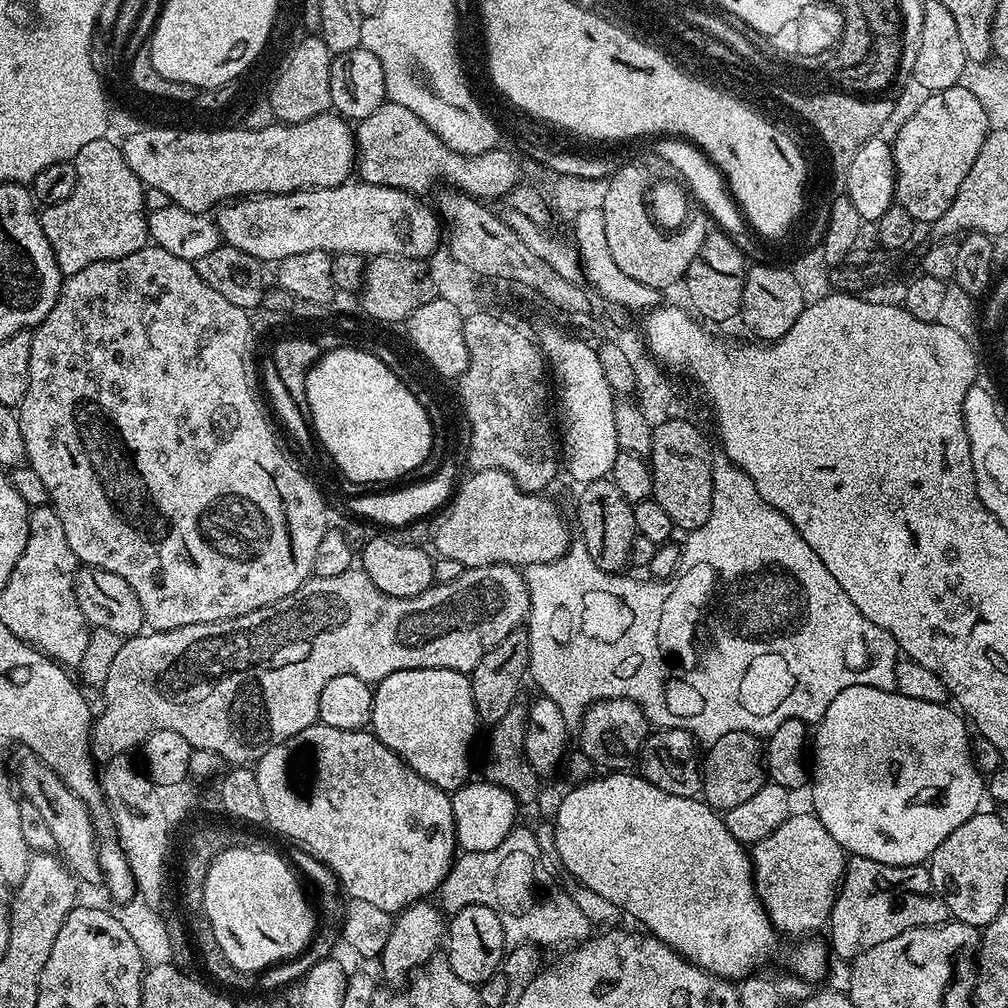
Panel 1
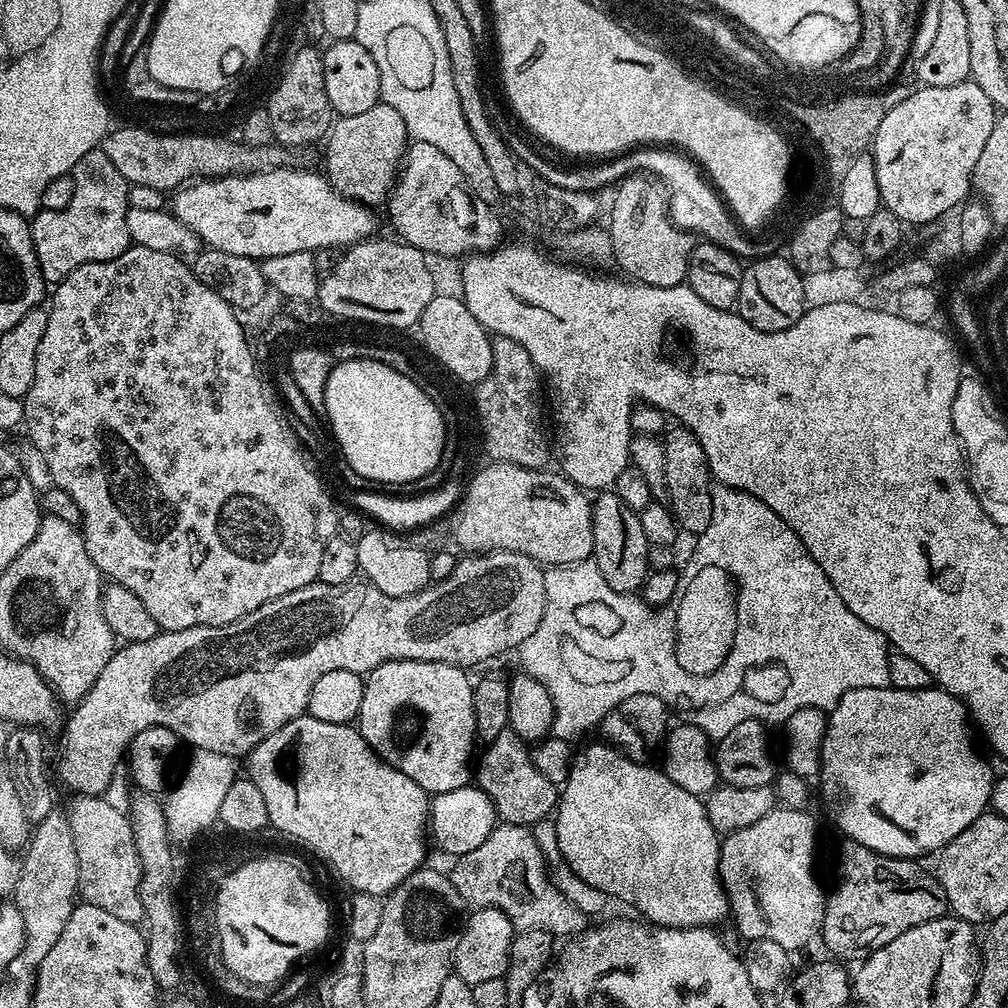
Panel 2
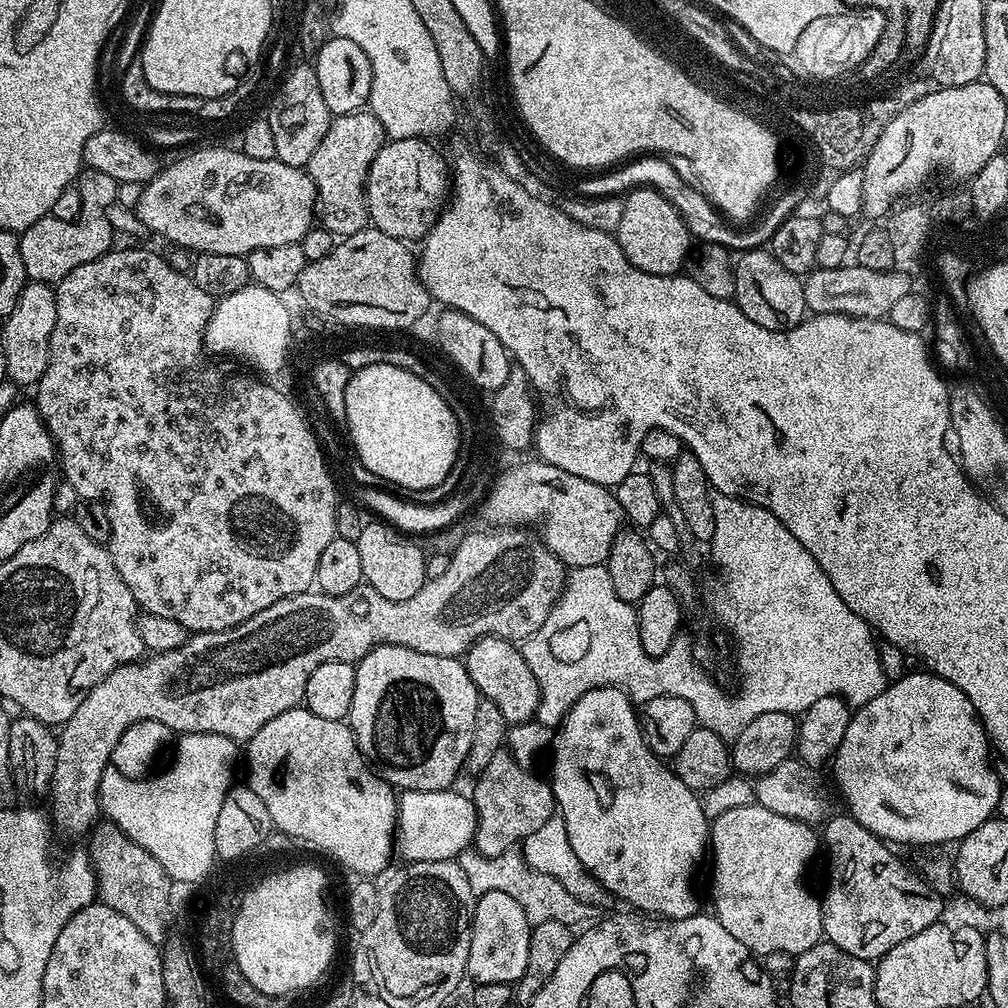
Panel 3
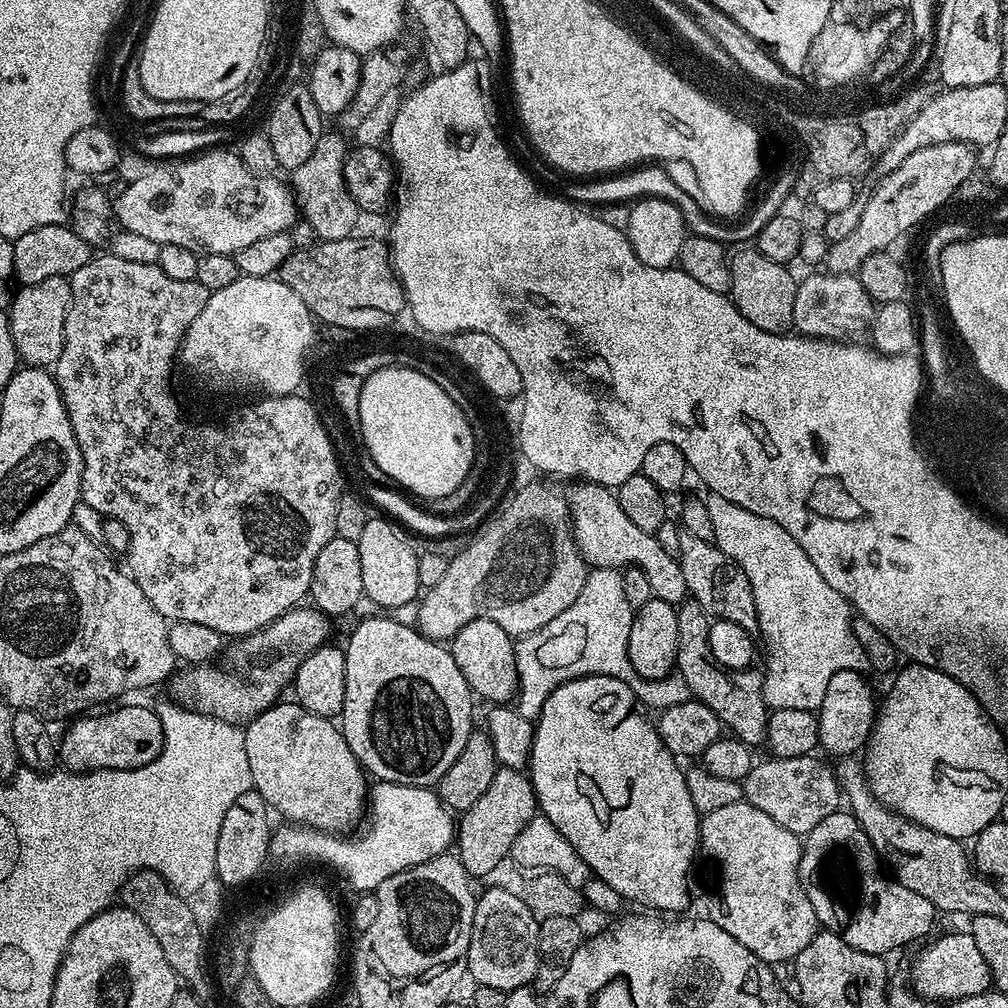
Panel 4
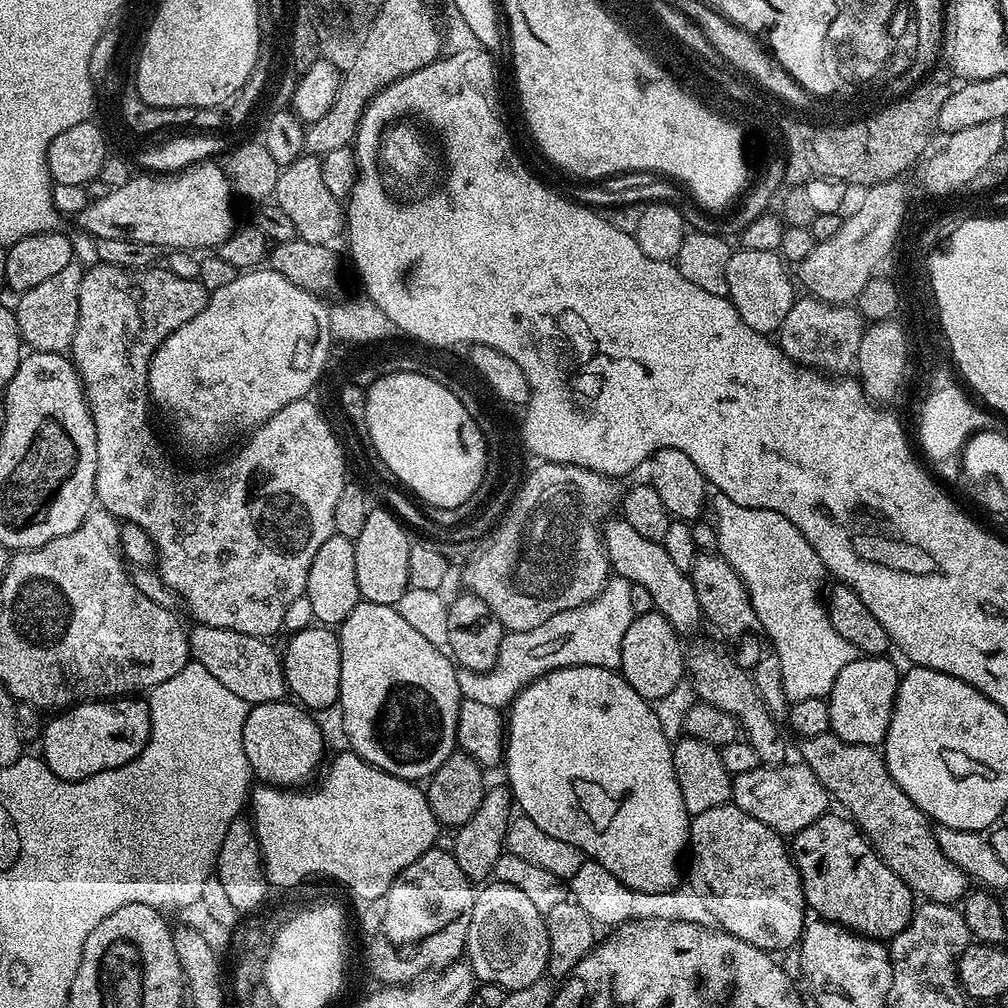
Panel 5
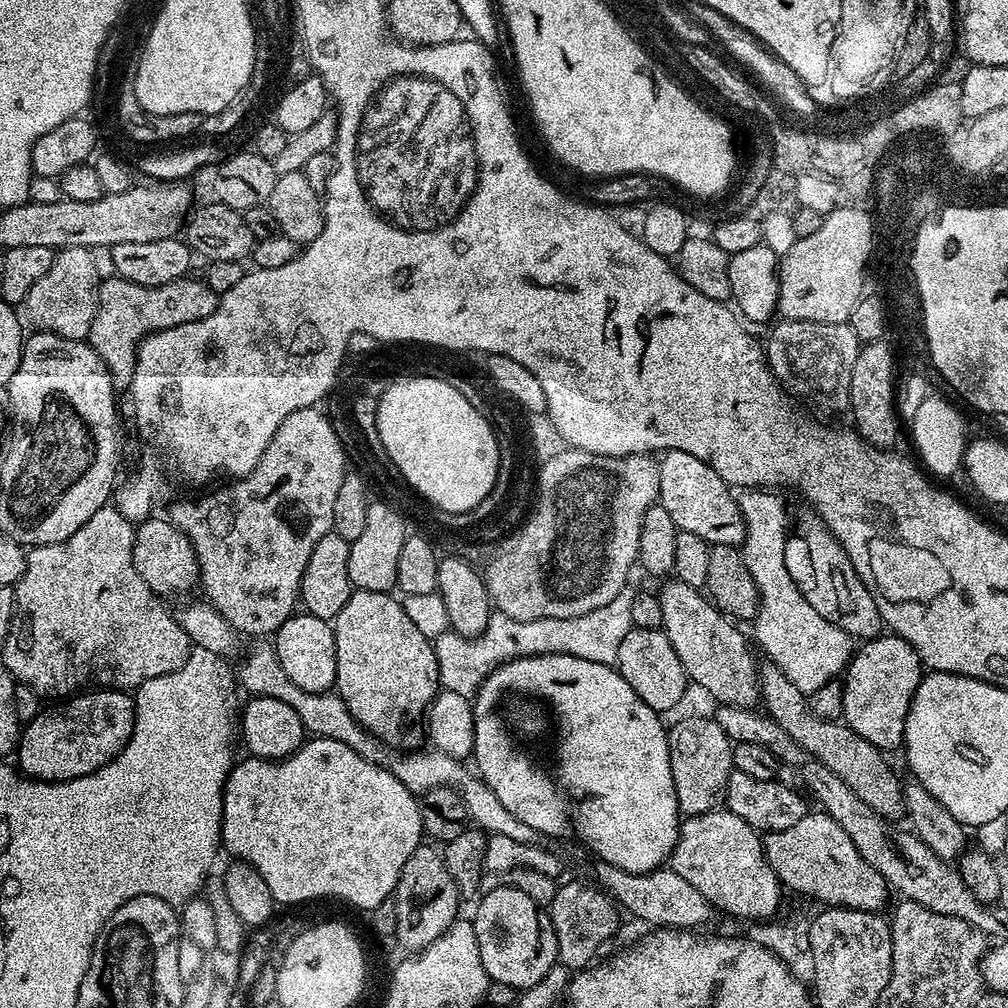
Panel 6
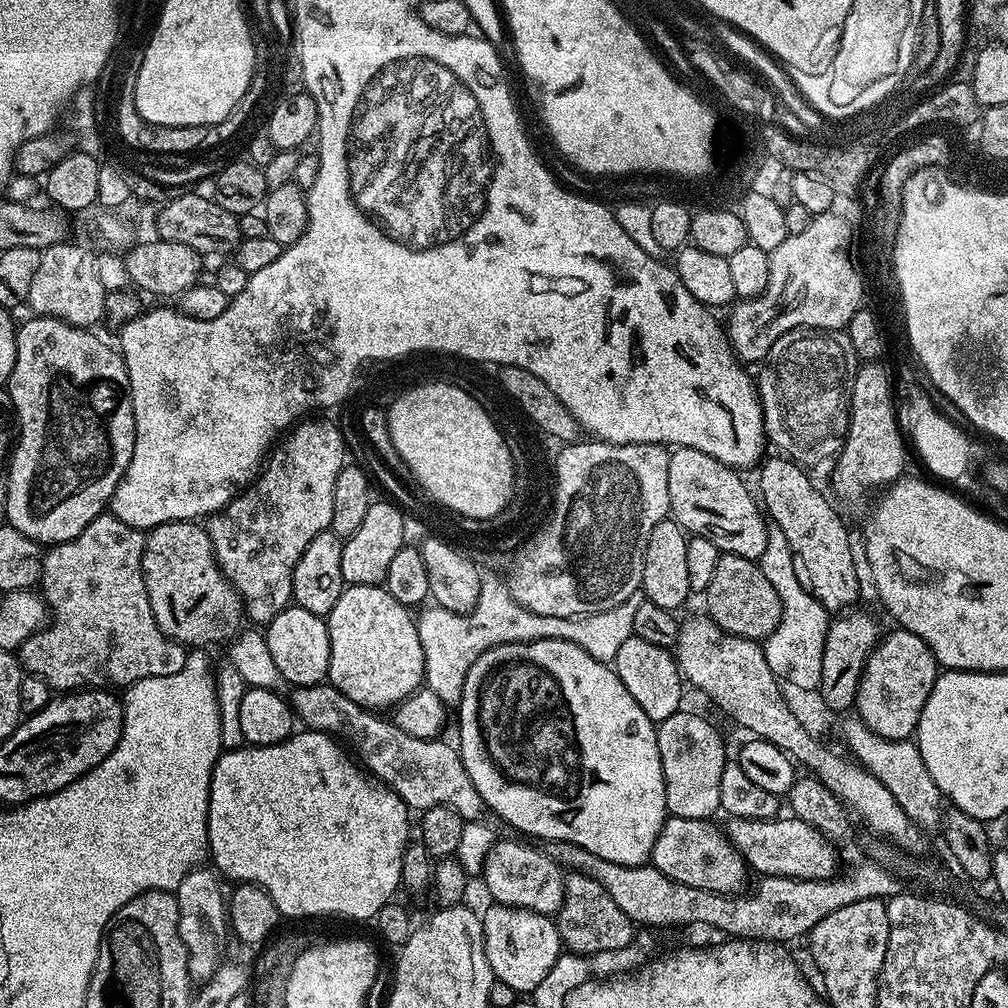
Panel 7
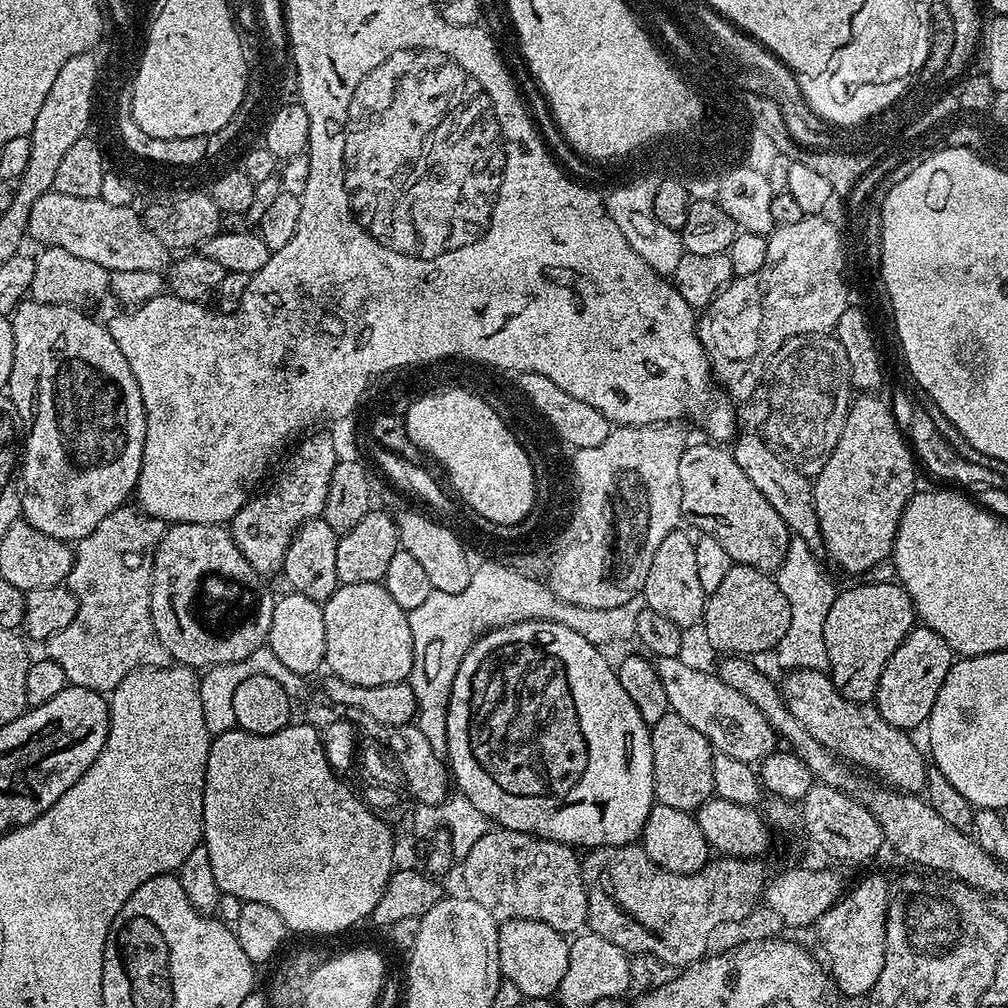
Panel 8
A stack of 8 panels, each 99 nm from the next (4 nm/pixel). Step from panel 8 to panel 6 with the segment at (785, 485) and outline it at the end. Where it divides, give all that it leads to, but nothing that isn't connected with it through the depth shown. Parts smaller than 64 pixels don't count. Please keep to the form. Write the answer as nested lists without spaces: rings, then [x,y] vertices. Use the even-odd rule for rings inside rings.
[[[804,510],[800,521],[795,521],[794,534],[789,535],[784,551],[786,570],[794,582],[794,586],[814,606],[817,614],[822,614],[826,622],[838,626],[838,630],[851,636],[853,641],[872,640],[885,631],[884,619],[878,614],[878,606],[874,606],[874,598],[870,598],[870,590],[856,576],[850,558],[834,538],[832,531],[821,522],[819,516],[811,510]]]

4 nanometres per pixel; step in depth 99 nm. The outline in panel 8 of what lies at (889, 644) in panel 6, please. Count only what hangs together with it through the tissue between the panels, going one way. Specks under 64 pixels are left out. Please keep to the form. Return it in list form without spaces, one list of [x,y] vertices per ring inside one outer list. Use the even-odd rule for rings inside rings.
[[[913,627],[912,633],[894,650],[894,654],[890,654],[890,662],[886,662],[882,678],[878,678],[874,703],[882,718],[895,728],[913,730],[919,724],[921,727],[934,710],[934,698],[938,698],[938,690],[942,690],[942,682],[946,682],[946,674],[950,674],[953,663],[952,648],[946,646],[934,630]]]

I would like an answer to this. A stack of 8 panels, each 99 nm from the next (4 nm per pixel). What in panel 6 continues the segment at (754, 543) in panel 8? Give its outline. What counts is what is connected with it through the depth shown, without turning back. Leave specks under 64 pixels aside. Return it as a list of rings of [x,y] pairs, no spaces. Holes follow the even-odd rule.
[[[667,449],[658,460],[658,503],[674,518],[681,532],[698,534],[710,546],[744,543],[744,519],[736,505],[733,489],[706,462],[686,454],[686,450]]]

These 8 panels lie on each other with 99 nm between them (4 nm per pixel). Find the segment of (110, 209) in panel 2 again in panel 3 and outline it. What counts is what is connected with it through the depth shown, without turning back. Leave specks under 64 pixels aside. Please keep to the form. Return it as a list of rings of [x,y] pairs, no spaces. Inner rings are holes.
[[[84,202],[81,206],[80,216],[74,221],[62,221],[51,214],[43,216],[34,226],[30,226],[25,232],[19,233],[20,253],[22,254],[22,266],[26,270],[28,280],[37,280],[43,284],[53,286],[60,283],[70,270],[78,270],[86,262],[94,262],[94,258],[105,256],[107,252],[113,251],[114,244],[108,240],[64,240],[68,232],[112,232],[108,221],[108,204],[102,202],[92,212],[90,203]]]

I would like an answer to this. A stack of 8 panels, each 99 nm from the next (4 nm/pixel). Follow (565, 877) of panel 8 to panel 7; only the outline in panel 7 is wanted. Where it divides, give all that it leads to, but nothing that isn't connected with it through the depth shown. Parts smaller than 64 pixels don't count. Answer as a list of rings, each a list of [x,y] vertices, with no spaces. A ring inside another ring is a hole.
[[[500,838],[493,844],[484,863],[484,888],[497,904],[534,910],[543,916],[555,917],[564,901],[565,869],[559,868],[544,852],[543,847],[520,840]]]

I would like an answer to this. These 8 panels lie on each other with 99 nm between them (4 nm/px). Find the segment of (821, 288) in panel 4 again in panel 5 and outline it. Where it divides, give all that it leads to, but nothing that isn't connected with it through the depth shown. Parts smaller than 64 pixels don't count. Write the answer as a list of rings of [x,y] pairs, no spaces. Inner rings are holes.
[[[797,298],[786,314],[778,333],[778,343],[785,354],[796,364],[819,370],[825,374],[844,374],[856,362],[856,351],[864,333],[865,325],[855,307],[847,304],[827,304],[815,298]],[[808,299],[808,300],[804,300]],[[820,347],[824,352],[816,352]]]

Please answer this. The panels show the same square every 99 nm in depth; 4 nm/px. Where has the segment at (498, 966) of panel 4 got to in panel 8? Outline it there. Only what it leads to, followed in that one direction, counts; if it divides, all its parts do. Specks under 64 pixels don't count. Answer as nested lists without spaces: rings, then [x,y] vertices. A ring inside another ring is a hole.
[[[506,920],[499,925],[498,962],[503,979],[514,982],[526,998],[548,998],[558,990],[570,962],[570,940],[554,926],[533,920]]]

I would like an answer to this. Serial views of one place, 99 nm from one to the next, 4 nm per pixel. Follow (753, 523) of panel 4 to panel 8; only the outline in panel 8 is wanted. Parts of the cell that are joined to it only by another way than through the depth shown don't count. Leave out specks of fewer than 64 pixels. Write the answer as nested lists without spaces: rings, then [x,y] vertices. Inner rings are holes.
[[[793,535],[788,541],[786,558],[774,573],[776,584],[782,594],[786,594],[786,602],[790,602],[790,630],[786,630],[786,638],[782,638],[774,650],[774,657],[784,670],[828,671],[826,638],[822,638],[822,626],[826,626],[826,614],[830,614],[838,588],[828,581],[827,574],[816,561],[816,555],[807,540]]]

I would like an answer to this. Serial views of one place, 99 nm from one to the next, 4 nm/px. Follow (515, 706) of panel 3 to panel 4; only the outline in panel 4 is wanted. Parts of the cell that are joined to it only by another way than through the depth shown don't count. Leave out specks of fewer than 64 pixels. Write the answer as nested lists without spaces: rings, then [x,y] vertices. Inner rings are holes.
[[[474,618],[458,630],[458,634],[450,641],[450,651],[454,662],[458,662],[458,670],[462,670],[462,678],[466,678],[468,687],[477,697],[480,696],[492,706],[504,706],[515,697],[518,682],[518,666],[516,665],[516,646],[514,638],[498,622],[490,622],[488,618]]]

